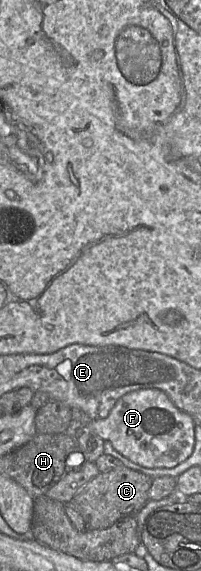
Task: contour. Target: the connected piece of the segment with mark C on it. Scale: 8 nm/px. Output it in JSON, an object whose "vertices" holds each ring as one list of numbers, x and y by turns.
{"vertices":[[121,465,109,472,100,472,82,487,71,503,84,517,90,529,106,529,126,516,135,516,149,501,152,478]]}

